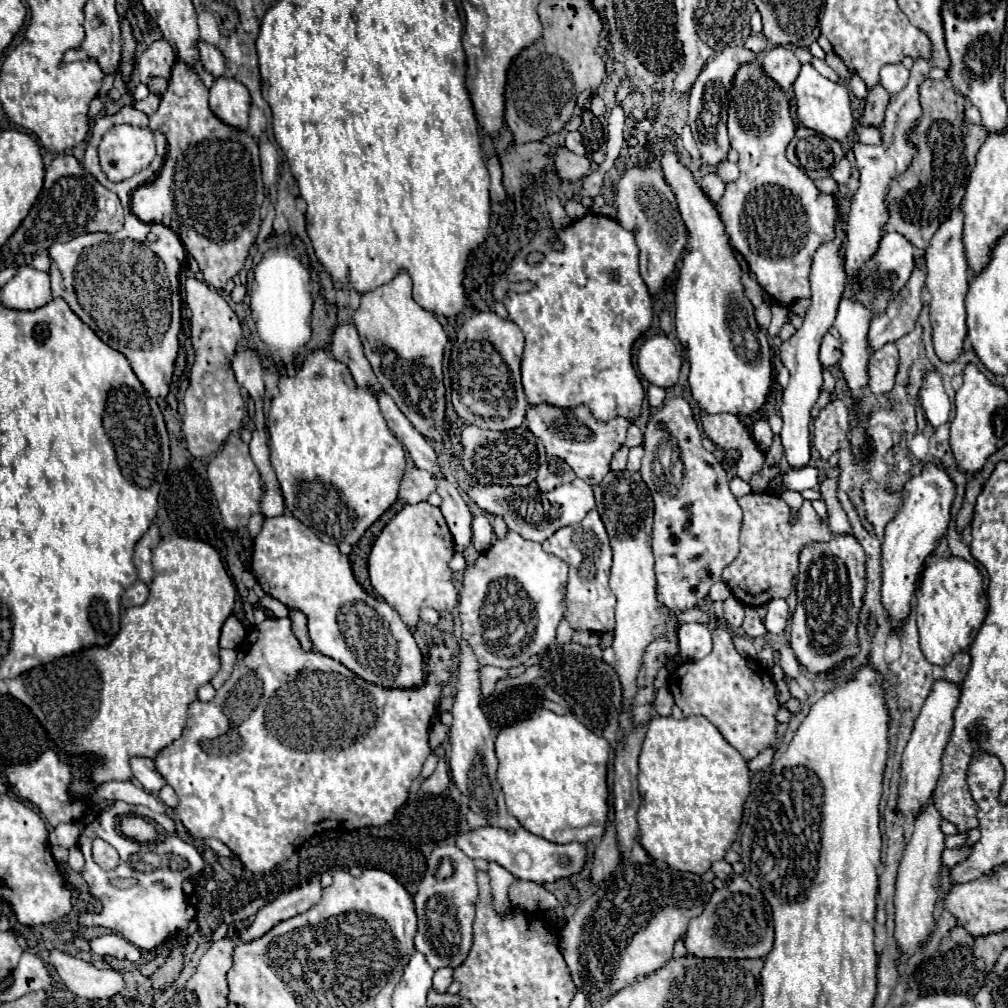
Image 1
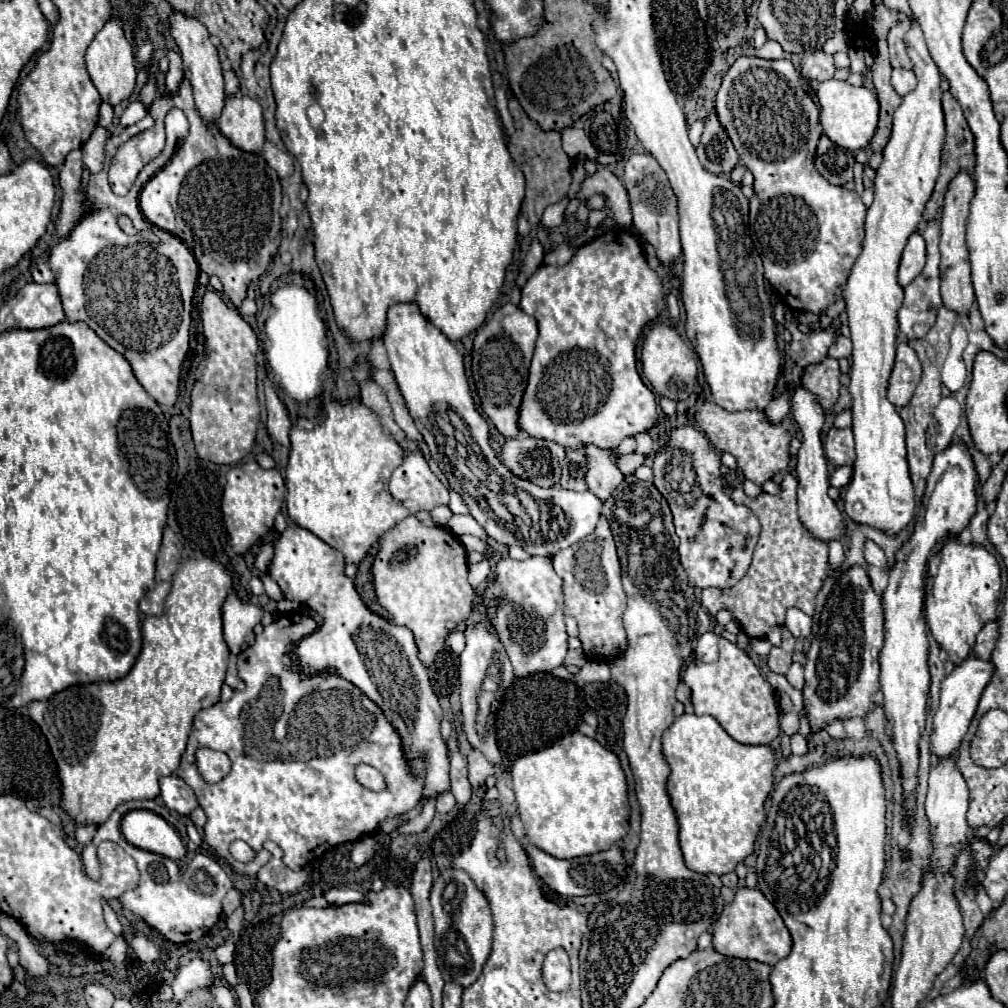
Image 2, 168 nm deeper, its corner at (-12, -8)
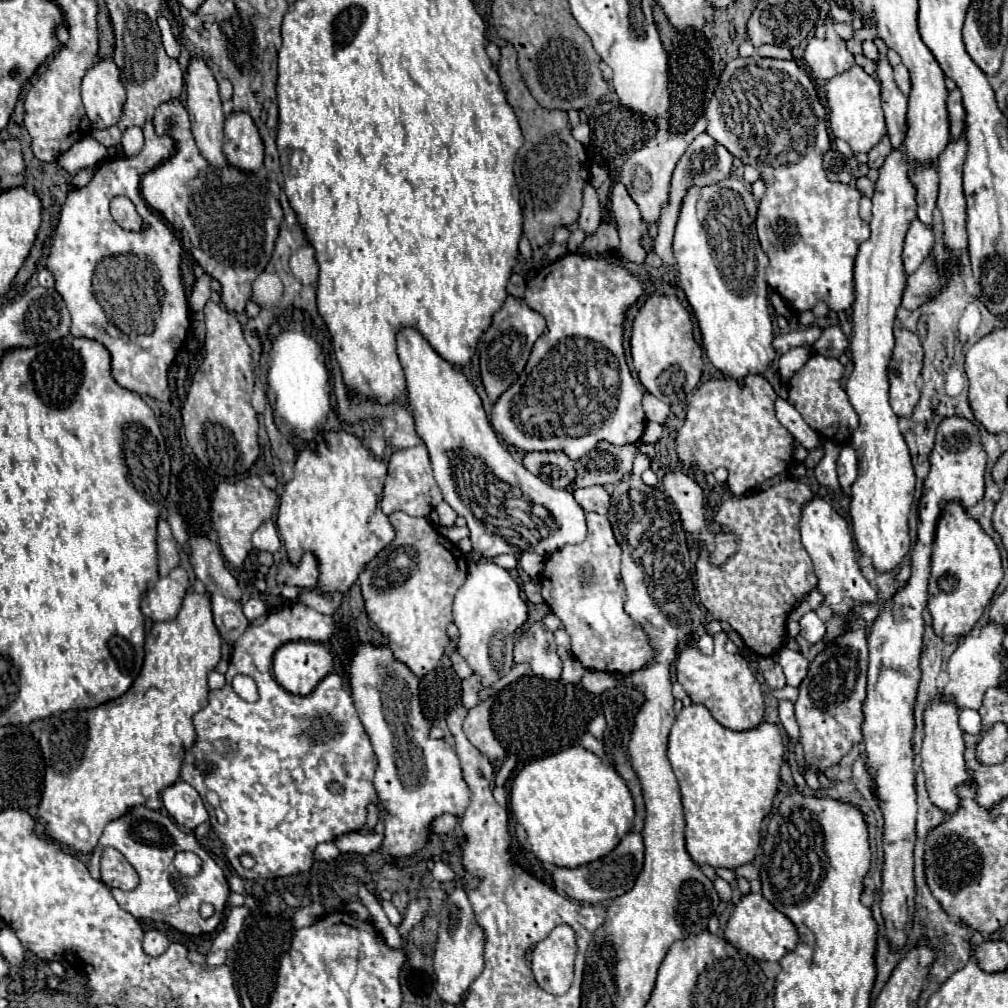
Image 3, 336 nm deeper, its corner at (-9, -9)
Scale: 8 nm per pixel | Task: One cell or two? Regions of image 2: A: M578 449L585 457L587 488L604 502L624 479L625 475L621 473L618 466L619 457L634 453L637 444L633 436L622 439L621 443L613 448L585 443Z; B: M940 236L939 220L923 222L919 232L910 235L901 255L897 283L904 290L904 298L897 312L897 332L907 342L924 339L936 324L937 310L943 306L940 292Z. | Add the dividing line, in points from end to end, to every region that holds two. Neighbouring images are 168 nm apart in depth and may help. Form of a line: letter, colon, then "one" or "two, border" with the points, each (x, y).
A: one
B: two, border (919, 232), (925, 245), (926, 260), (921, 271), (903, 288)

